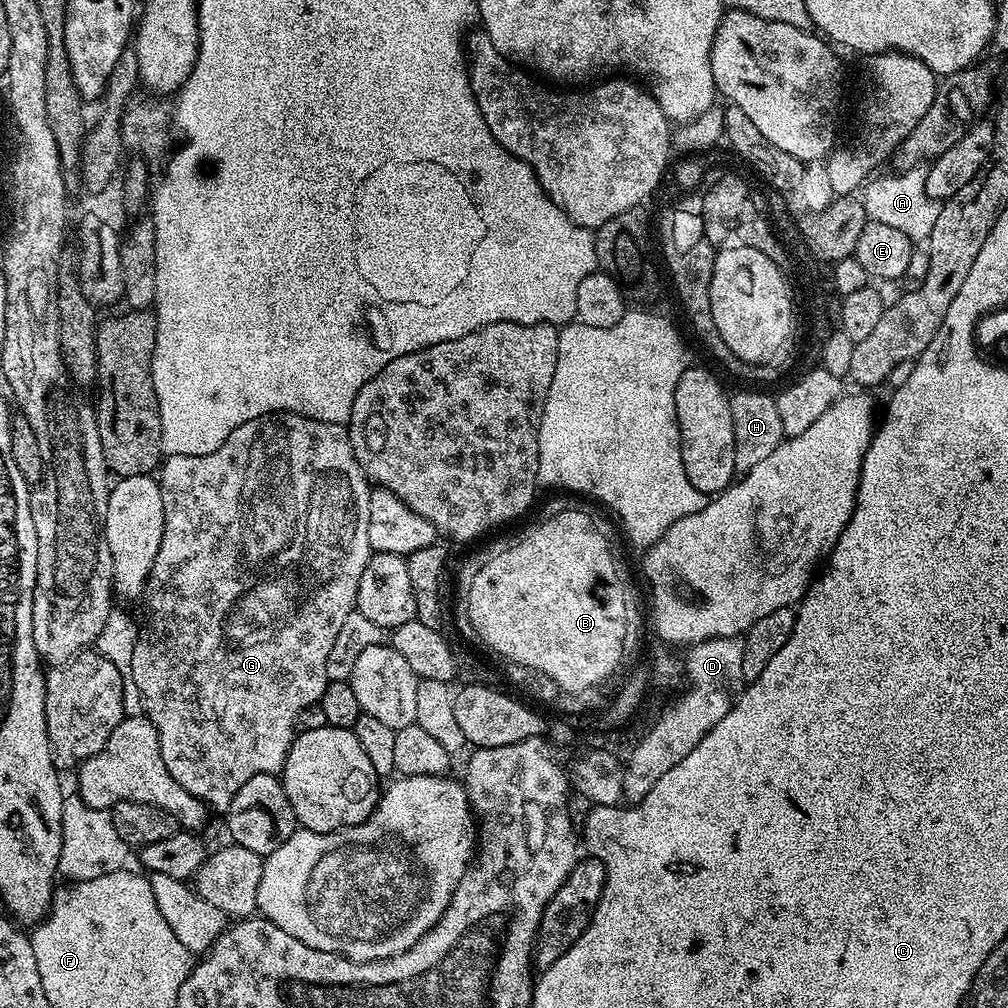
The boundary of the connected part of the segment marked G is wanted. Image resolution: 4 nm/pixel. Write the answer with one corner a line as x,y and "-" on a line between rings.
274,412
271,416
259,416
242,426
238,426
238,430
234,430
230,434
230,438
226,438
226,442
222,446
218,446
218,450
214,450
210,454
198,454
197,456
194,454
174,454
167,457
158,469
158,483
160,493
162,494
162,506
164,507
162,546
158,550
158,558
154,558
154,566
150,566
150,574
144,584
142,601
144,600
144,608
148,611
148,621
142,624
142,631
136,638
130,678
136,683
138,690
142,694
144,699
144,716
156,728
158,742
162,746
162,762
166,762
166,770
170,770
174,782
178,782
178,786
182,786
187,792
194,794
194,798
206,804
213,813
220,812
220,814
224,814
227,813
230,802
234,802
234,794
238,794
238,790
242,790
242,785
245,782
250,782
250,778
254,778
254,774
276,774
283,769
292,741
298,732
298,725
296,723
298,714
302,714
302,710
306,710
306,706
319,704
322,694
326,690
329,681
326,674
326,658
330,655
330,649
334,646
334,637
338,634
339,628
342,627
346,614
350,614
356,608
358,582
362,582
362,570
366,570
368,560
373,554
372,547
370,546
370,537
368,537
366,531
370,526
372,488
370,487
368,477
364,475
364,472
360,469
358,462
354,458
354,450
350,446
348,429
345,425
335,424
334,422
322,422
314,418
299,416
293,412

